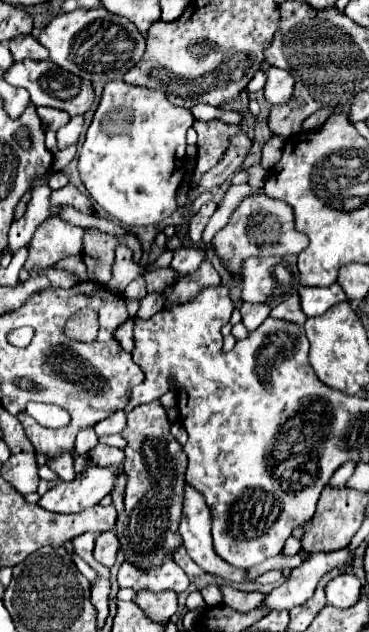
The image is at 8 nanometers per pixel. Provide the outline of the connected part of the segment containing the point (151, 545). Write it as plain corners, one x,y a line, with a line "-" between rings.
160,401
132,409
122,437
128,441
124,461
124,473
128,475
124,499
126,507
120,513
114,531
122,543
126,559
142,569
148,569
156,567
166,553
172,553
182,543
178,523
184,499
186,455
182,445
170,433
170,421

